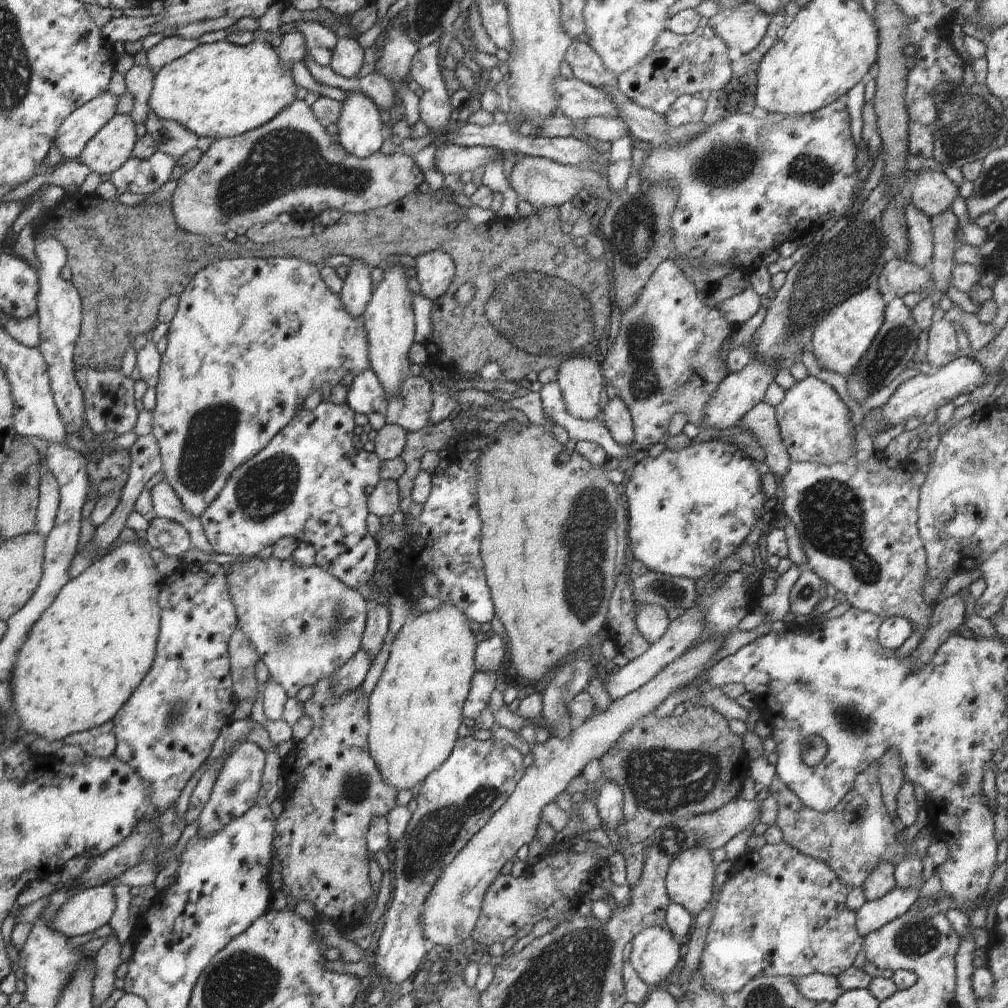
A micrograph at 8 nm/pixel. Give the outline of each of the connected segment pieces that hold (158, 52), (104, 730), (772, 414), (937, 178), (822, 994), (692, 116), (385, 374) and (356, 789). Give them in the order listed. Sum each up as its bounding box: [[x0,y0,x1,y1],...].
[[146,36,202,72],[62,720,116,758],[737,402,791,478],[910,171,959,217],[794,973,845,1002],[664,93,706,128],[363,266,414,401],[273,678,398,937]]

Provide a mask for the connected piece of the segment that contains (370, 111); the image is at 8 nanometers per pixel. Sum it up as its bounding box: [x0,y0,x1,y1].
[338,91,386,158]

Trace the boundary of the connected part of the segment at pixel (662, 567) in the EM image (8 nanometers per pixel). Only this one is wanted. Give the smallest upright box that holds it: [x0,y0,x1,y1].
[623,440,765,581]

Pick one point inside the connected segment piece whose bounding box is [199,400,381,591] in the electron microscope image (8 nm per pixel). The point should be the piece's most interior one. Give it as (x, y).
(310, 483)

